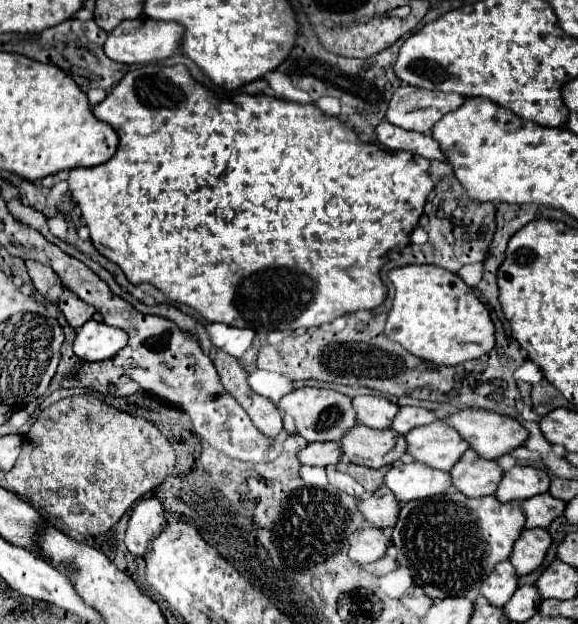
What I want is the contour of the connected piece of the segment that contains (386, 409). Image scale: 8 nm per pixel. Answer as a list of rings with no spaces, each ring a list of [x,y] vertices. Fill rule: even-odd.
[[[354,397],[352,407],[356,411],[356,421],[372,429],[386,429],[392,415],[398,411],[398,407],[384,397]]]

